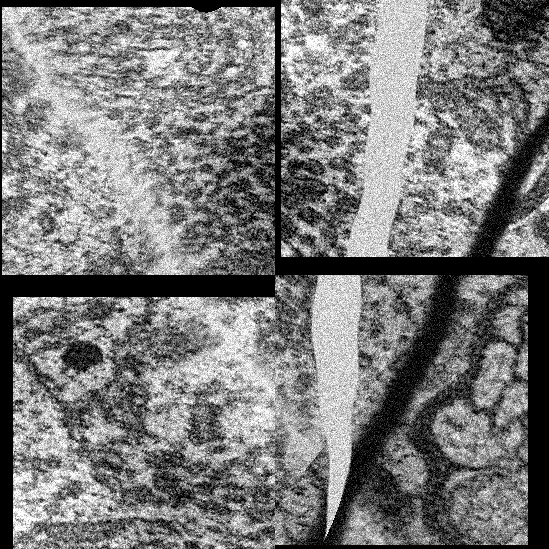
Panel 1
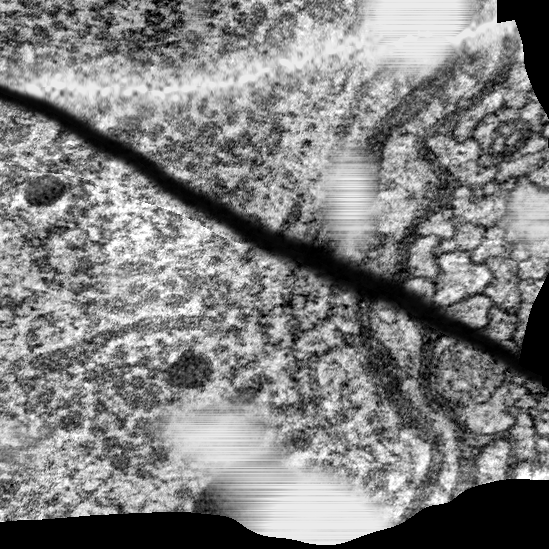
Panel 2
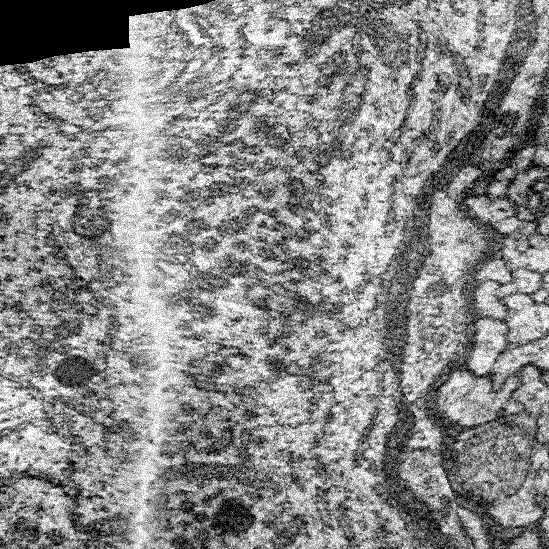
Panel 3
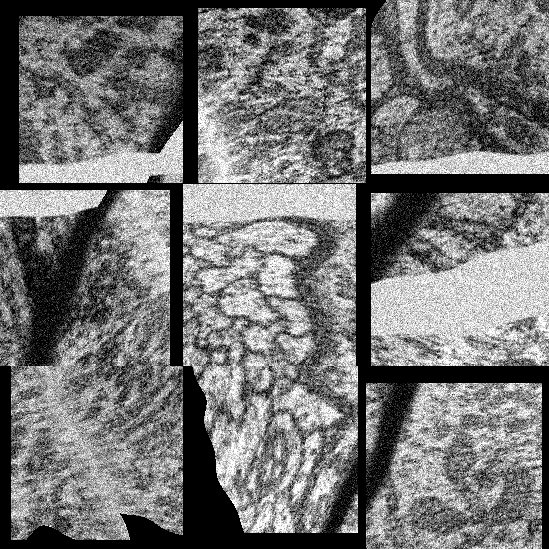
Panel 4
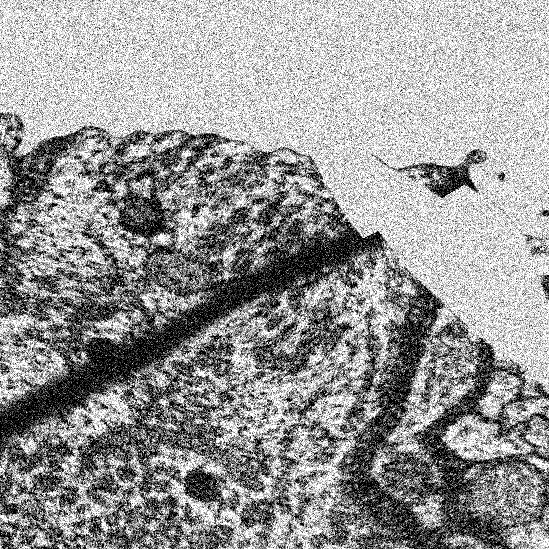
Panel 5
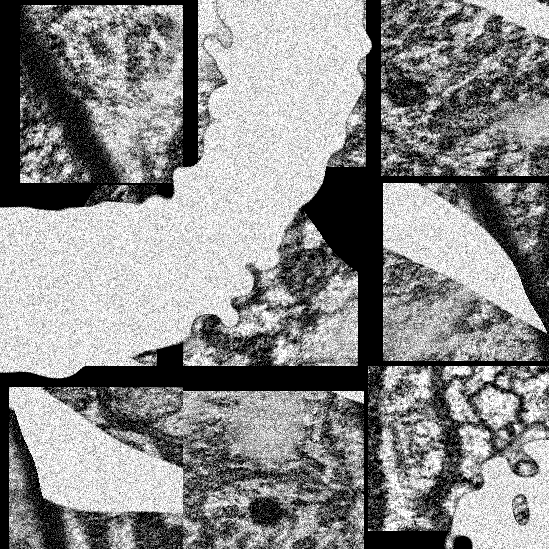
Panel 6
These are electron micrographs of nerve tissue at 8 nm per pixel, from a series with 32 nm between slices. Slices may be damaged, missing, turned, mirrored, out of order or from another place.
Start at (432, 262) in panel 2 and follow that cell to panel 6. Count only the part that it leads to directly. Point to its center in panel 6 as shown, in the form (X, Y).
(455, 399)

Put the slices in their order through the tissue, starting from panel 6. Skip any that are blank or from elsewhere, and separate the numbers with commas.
6, 5, 4, 3, 2, 1

